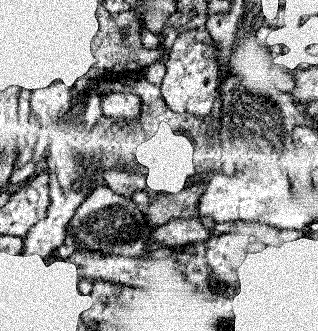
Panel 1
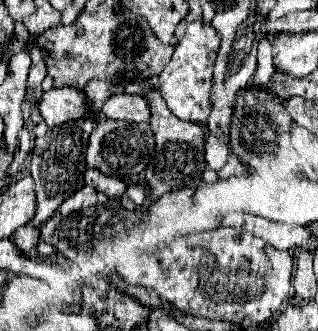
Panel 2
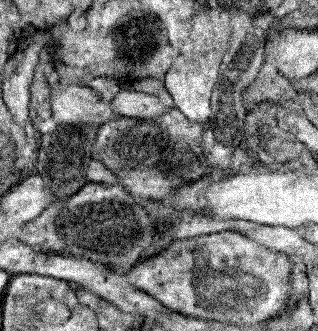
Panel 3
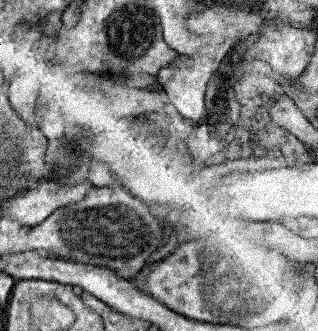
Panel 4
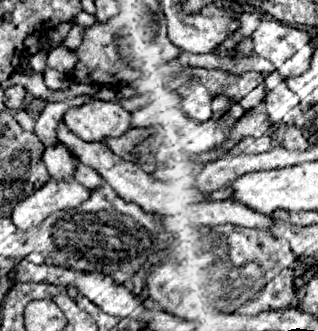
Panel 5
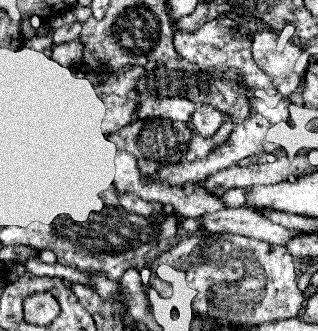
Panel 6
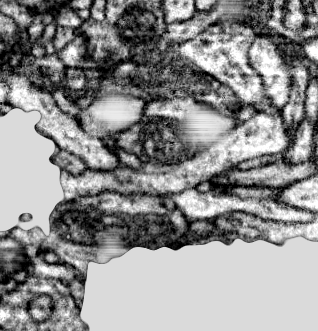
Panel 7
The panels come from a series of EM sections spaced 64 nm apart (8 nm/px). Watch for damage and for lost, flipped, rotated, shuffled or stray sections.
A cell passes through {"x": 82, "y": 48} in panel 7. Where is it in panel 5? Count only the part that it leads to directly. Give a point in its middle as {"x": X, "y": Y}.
{"x": 64, "y": 61}

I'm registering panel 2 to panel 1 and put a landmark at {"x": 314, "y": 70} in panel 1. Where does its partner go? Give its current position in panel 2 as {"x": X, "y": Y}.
{"x": 316, "y": 74}

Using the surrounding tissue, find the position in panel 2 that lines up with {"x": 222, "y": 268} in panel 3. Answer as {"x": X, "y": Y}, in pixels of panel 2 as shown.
{"x": 229, "y": 265}

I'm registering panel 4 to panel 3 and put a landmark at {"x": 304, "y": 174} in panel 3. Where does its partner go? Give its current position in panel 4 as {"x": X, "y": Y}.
{"x": 298, "y": 169}

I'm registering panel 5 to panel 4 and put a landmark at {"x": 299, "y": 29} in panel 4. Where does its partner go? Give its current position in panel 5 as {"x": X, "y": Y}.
{"x": 303, "y": 25}

